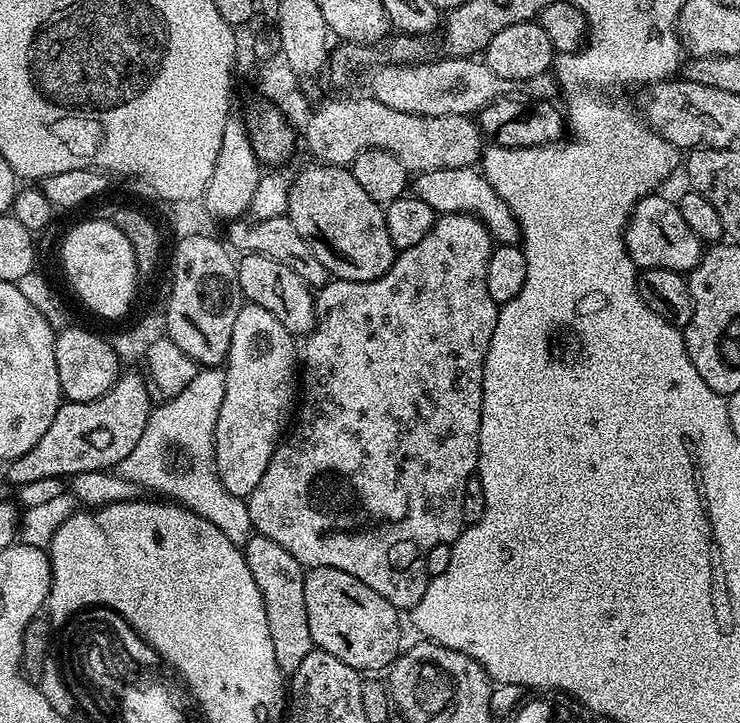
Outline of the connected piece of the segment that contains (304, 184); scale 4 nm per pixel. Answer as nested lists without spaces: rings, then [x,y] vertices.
[[[312,162],[305,172],[300,172],[288,185],[288,210],[286,215],[298,229],[298,234],[306,238],[306,246],[314,250],[318,262],[326,266],[329,277],[350,282],[370,282],[374,278],[382,278],[386,270],[396,261],[397,248],[390,242],[390,230],[386,230],[384,208],[377,200],[370,198],[362,186],[358,186],[358,178],[347,168],[327,162]]]

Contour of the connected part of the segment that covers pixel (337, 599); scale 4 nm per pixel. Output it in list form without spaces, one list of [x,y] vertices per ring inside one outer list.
[[[330,566],[309,568],[304,574],[306,586],[306,622],[310,622],[310,638],[319,651],[334,654],[334,658],[342,658],[346,666],[355,668],[361,674],[376,674],[376,671],[392,667],[396,657],[402,651],[400,644],[401,613],[378,590],[370,590],[366,582],[358,582],[354,574],[346,574],[346,570],[334,570]]]

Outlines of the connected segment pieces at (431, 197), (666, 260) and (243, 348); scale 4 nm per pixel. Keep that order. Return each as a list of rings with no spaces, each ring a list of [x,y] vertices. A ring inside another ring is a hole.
[[[475,167],[430,170],[419,173],[414,180],[414,195],[422,198],[422,202],[426,202],[426,206],[430,206],[438,214],[445,212],[475,214],[484,223],[486,230],[492,235],[492,239],[497,245],[519,245],[521,243],[518,218],[514,218],[510,206],[506,206],[506,202],[496,193],[494,186],[490,186],[483,171],[477,170]]]
[[[660,195],[643,196],[636,204],[636,209],[628,220],[628,227],[624,230],[628,253],[637,269],[661,268],[687,274],[700,263],[702,242],[694,234],[694,230],[686,226],[679,203]]]
[[[246,302],[234,318],[228,360],[232,364],[230,394],[218,414],[214,468],[220,471],[219,483],[227,495],[246,498],[262,482],[276,445],[289,427],[298,400],[298,344],[270,310]]]

